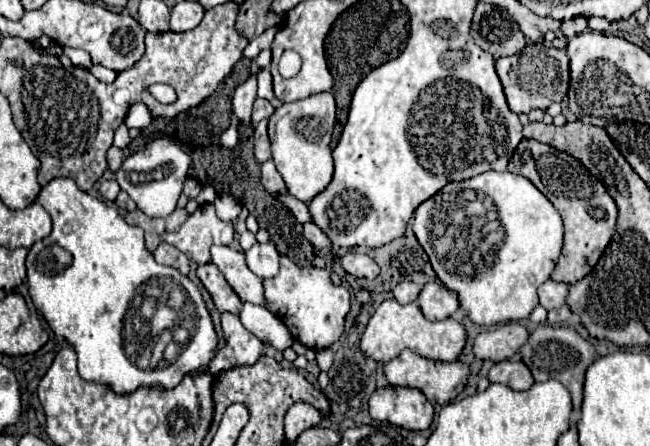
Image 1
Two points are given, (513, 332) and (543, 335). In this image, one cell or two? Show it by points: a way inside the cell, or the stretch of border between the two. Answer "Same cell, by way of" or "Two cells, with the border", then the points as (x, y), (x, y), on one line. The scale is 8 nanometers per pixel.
Two cells, with the border (518, 356), (519, 349), (526, 343), (529, 334)

